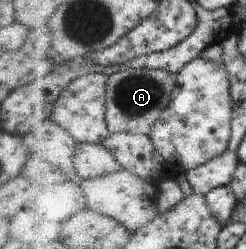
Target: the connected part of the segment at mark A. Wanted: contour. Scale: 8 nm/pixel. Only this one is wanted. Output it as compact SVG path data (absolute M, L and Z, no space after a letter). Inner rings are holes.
M133 68L115 73L109 78L107 91L107 119L112 133L150 134L163 111L171 105L177 87L178 74L162 69Z

